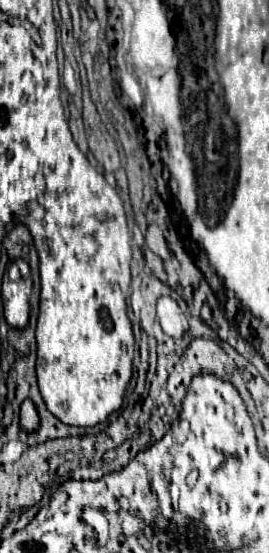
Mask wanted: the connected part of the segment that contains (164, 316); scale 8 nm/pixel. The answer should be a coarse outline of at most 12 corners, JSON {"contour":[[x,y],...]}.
{"contour":[[171,297],[157,301],[163,331],[181,338],[188,318]]}

